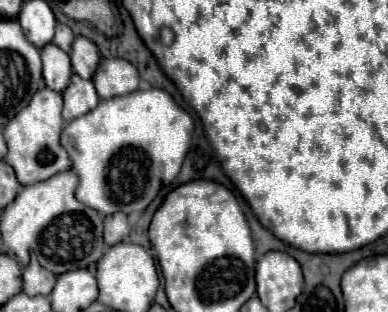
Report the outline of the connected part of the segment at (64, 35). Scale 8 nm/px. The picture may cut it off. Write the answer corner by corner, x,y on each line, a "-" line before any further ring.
58,24
58,26
56,26
54,44
56,44
58,48
62,48
64,52
70,52
70,48
72,48
72,42
74,42
74,34
72,34
70,26
66,26
66,24

